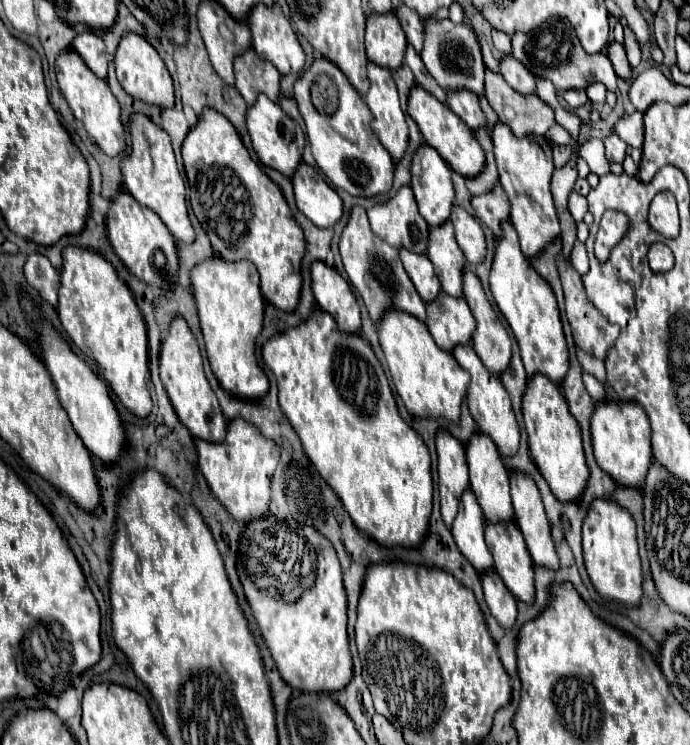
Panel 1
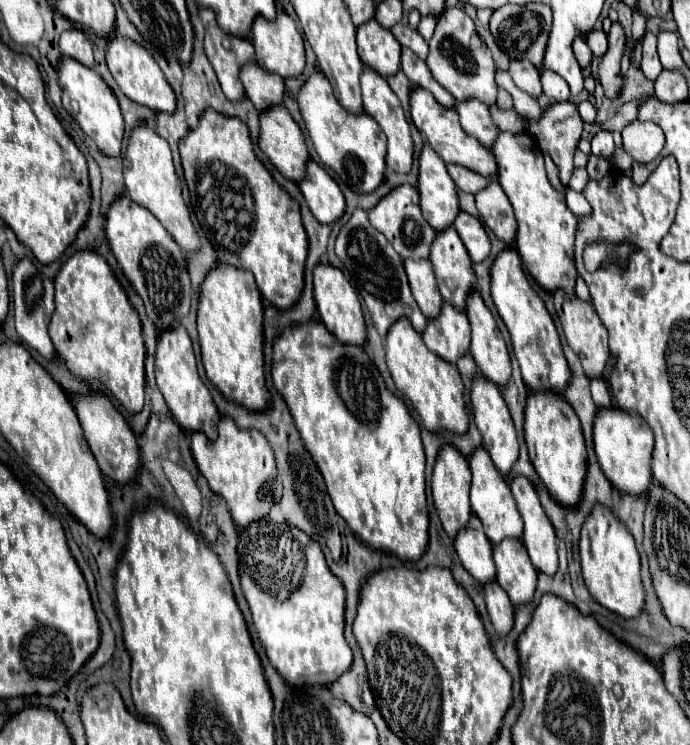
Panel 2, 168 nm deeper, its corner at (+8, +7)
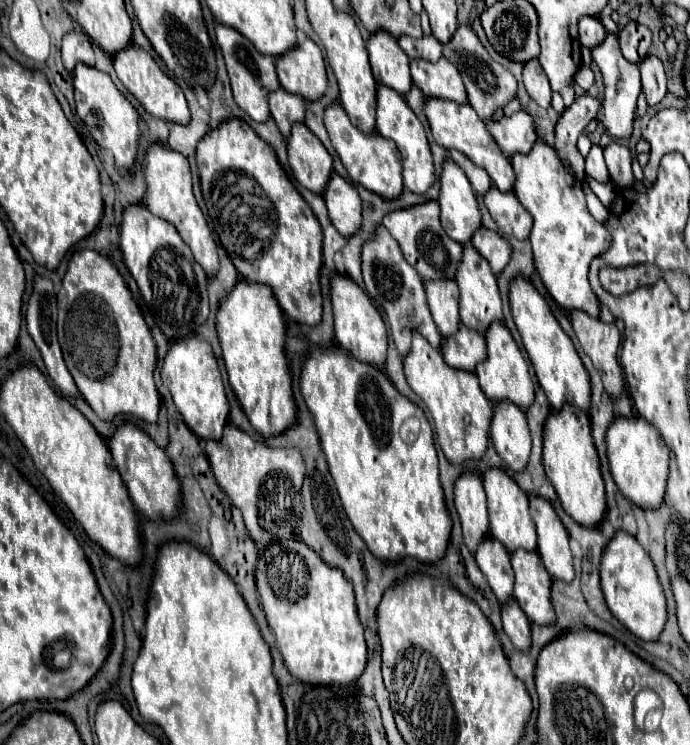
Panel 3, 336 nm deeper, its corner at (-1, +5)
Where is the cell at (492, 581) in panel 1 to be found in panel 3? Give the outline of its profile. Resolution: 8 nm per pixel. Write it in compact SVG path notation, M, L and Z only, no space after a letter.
M512 597L502 605L502 623L514 647L526 651L530 647L530 621L524 615L524 611L520 611L520 605Z

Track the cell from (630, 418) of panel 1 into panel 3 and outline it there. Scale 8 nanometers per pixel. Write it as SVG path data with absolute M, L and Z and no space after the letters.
M616 417L606 431L606 449L610 473L620 487L620 493L642 509L660 507L668 477L668 447L656 427L642 417Z

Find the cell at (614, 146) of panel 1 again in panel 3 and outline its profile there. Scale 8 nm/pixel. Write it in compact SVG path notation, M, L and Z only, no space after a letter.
M610 143L604 149L604 159L606 159L606 165L608 165L612 181L618 187L632 187L634 175L632 175L632 169L630 169L632 155L630 155L628 147L624 147L620 143Z

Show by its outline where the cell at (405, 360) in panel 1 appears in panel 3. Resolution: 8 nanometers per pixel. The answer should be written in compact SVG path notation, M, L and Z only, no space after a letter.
M420 333L412 335L412 349L404 357L404 375L410 389L426 403L434 419L438 443L450 463L462 463L466 459L480 459L488 445L488 429L492 419L492 403L484 399L476 375L470 371L458 371L444 363L438 349L434 349Z

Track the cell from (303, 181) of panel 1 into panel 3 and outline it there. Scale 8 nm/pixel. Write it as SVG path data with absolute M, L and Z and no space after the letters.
M332 173L322 193L332 225L344 235L354 235L362 225L362 201L354 187L350 187L338 173Z

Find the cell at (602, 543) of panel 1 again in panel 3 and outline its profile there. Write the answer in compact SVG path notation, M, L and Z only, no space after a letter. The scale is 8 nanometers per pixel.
M618 531L608 541L600 559L600 581L604 599L614 617L642 641L656 641L666 623L666 599L650 555L632 535Z

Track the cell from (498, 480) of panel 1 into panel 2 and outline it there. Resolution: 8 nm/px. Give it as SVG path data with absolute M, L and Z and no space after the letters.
M481 447L473 451L473 455L469 457L469 467L473 473L473 481L471 481L471 507L473 513L479 517L485 535L489 537L489 541L493 545L497 545L503 539L521 539L523 535L523 521L519 517L517 505L511 497L511 489L509 483L505 481L505 477L495 469L491 457L487 451L483 451Z

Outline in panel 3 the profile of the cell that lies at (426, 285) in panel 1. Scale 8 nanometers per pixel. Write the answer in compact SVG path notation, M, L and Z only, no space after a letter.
M452 279L424 281L430 313L442 335L450 335L460 325L458 317L458 287Z

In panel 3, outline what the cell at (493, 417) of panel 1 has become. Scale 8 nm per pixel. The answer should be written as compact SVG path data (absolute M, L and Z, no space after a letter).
M494 403L490 437L500 459L512 471L524 471L532 447L524 411L520 411L514 403Z

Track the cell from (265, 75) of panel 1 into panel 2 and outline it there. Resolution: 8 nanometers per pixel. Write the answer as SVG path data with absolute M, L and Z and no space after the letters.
M245 65L241 69L241 81L245 85L247 99L259 111L267 111L273 105L283 105L285 81L275 73L263 71L259 65Z

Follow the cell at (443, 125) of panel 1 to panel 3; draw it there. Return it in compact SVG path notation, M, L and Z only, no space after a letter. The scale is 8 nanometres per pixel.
M426 99L424 103L424 115L428 117L434 141L438 145L442 145L446 151L456 149L460 153L464 153L472 163L476 163L478 167L482 167L492 183L500 189L500 191L510 191L514 185L514 171L510 165L510 159L494 145L494 139L488 135L486 131L486 123L472 111L472 107L466 105L458 105L452 101L444 101L444 99Z

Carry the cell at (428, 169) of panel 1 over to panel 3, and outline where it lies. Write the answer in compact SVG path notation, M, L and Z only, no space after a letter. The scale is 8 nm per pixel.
M448 157L440 175L440 223L448 237L466 243L474 229L480 227L480 209L476 195L464 171Z

